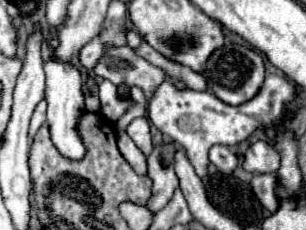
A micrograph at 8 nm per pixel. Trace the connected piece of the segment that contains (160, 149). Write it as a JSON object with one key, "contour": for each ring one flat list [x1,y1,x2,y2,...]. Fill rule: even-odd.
{"contour":[[161,142,153,148,153,152,147,156,147,176,153,180,153,196,147,204,149,210,157,212,161,210,175,188,179,186,177,174,175,174,175,154,181,150,177,142]]}

